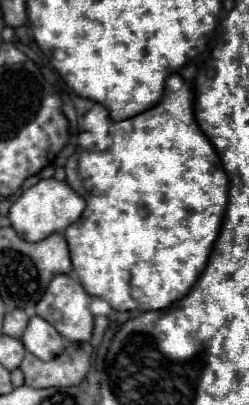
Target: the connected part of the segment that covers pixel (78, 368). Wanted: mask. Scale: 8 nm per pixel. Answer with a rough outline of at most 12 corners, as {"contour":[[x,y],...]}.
{"contour":[[71,342],[59,358],[25,354],[21,372],[35,388],[77,386],[89,342]]}

